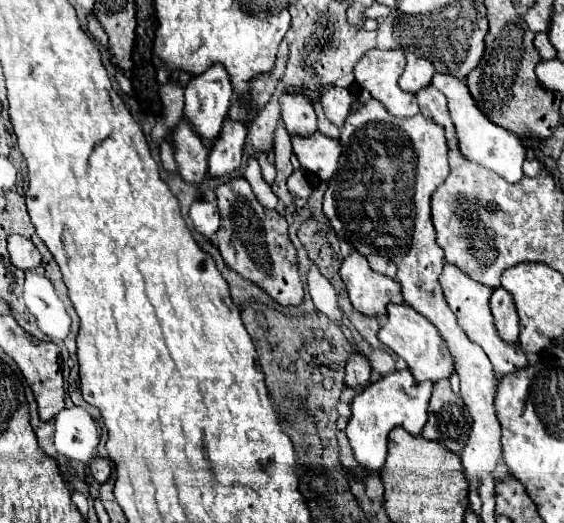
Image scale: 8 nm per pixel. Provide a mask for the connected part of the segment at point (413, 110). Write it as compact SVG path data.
M371 49L355 65L355 81L361 89L367 89L377 101L389 107L393 115L417 115L417 99L411 93L399 89L397 81L405 67L403 51L379 51Z

